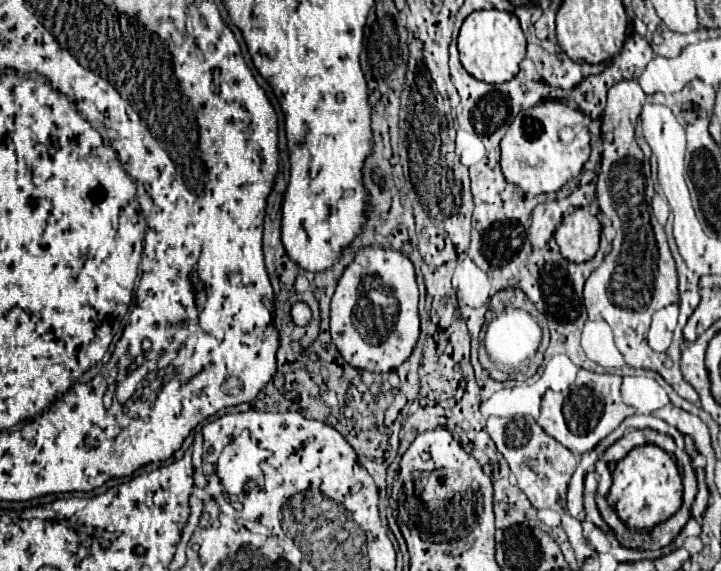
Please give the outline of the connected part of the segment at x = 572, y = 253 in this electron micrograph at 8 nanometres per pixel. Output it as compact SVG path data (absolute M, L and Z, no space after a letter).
M577 208L573 214L563 216L561 226L555 230L555 240L563 258L569 262L587 262L599 250L599 220L585 208Z

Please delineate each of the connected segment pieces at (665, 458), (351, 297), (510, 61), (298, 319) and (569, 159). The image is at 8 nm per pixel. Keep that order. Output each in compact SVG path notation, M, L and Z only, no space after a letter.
M655 444L633 448L613 470L613 486L607 494L607 502L627 526L651 530L665 522L683 504L683 484L675 460Z
M365 246L345 268L331 300L331 338L341 356L355 368L389 372L401 366L417 338L417 284L411 260L391 248Z
M479 10L469 14L459 32L459 54L463 68L477 80L501 84L515 78L519 64L525 58L525 36L517 16L499 10Z
M295 302L291 308L291 316L293 316L293 322L297 326L305 326L311 320L311 310L305 302Z
M559 100L541 102L517 114L501 140L501 172L509 184L525 194L559 192L571 178L581 174L591 154L589 130L583 126L583 114Z

